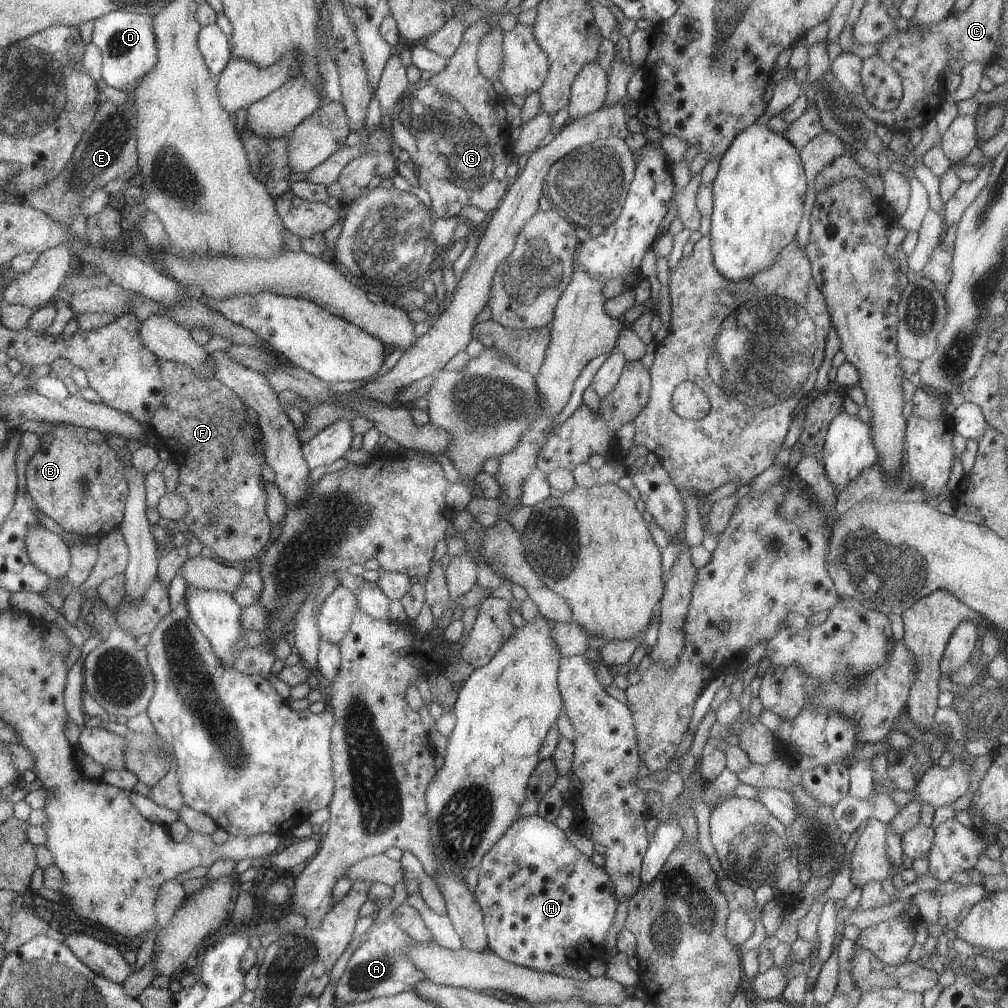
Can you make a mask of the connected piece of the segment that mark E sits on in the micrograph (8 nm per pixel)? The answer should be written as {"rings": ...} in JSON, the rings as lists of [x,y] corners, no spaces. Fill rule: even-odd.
{"rings":[[[112,100],[102,103],[98,118],[90,124],[90,133],[82,138],[82,146],[76,146],[75,154],[66,164],[65,170],[52,182],[48,182],[36,192],[26,194],[24,200],[36,210],[51,216],[52,220],[70,229],[70,222],[82,216],[82,202],[98,190],[104,190],[108,182],[117,181],[120,176],[134,176],[138,172],[140,154],[137,150],[136,134],[128,130],[128,118],[134,118],[135,102],[116,105]]]}

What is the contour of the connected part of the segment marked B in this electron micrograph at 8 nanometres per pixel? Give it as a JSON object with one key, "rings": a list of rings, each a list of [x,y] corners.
{"rings":[[[58,422],[50,423],[54,425],[54,428],[51,432],[42,435],[40,438],[40,448],[38,448],[38,452],[34,454],[34,456],[26,465],[25,471],[28,496],[34,500],[34,504],[36,504],[41,512],[54,520],[56,524],[59,524],[66,533],[76,534],[79,536],[96,536],[98,538],[102,538],[104,535],[112,532],[112,530],[119,529],[119,526],[122,523],[122,518],[125,515],[126,500],[129,498],[129,484],[126,482],[126,476],[124,476],[124,472],[122,472],[122,466],[118,466],[120,462],[118,462],[118,458],[116,458],[116,452],[114,452],[114,450],[110,450],[110,448],[106,446],[106,440],[104,440],[104,436],[102,436],[100,432],[96,432],[96,430],[89,430],[70,424],[58,424]]]}

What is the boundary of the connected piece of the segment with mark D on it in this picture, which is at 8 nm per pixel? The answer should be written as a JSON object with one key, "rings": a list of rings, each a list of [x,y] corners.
{"rings":[[[111,11],[94,22],[92,43],[100,48],[105,85],[123,92],[134,94],[140,78],[150,74],[158,64],[157,35],[150,15]]]}

